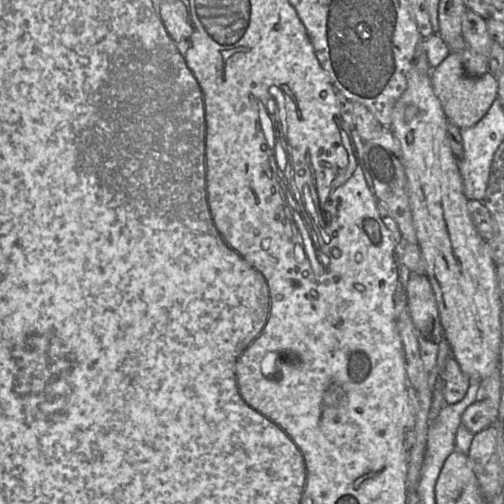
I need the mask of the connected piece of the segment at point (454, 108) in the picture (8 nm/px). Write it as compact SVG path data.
M450 52L446 59L432 69L431 84L447 120L460 129L472 127L480 121L496 100L498 92L496 76L489 72L480 77L469 76L460 55L455 52Z

